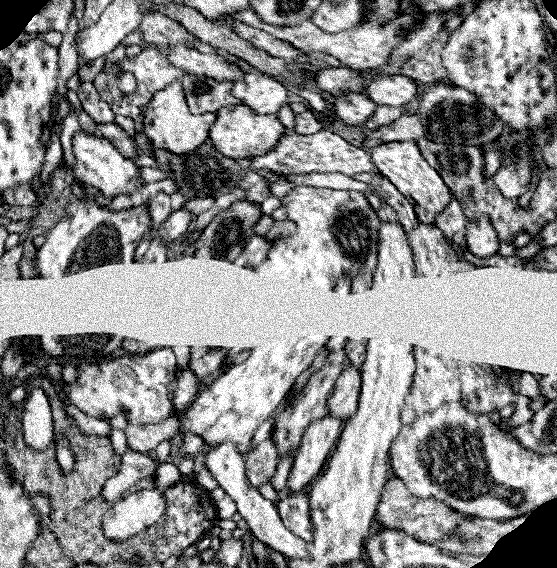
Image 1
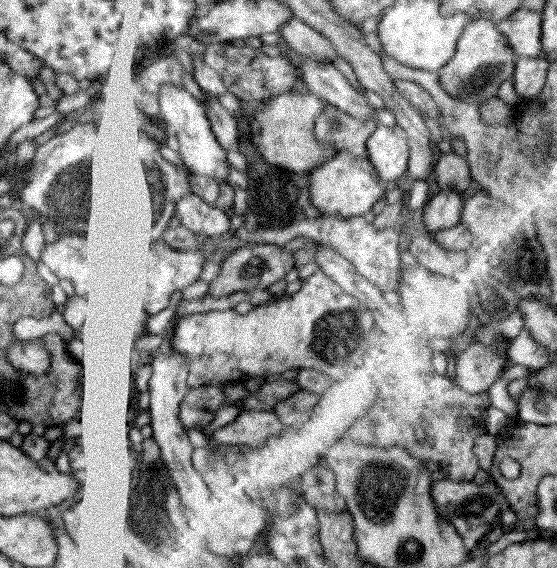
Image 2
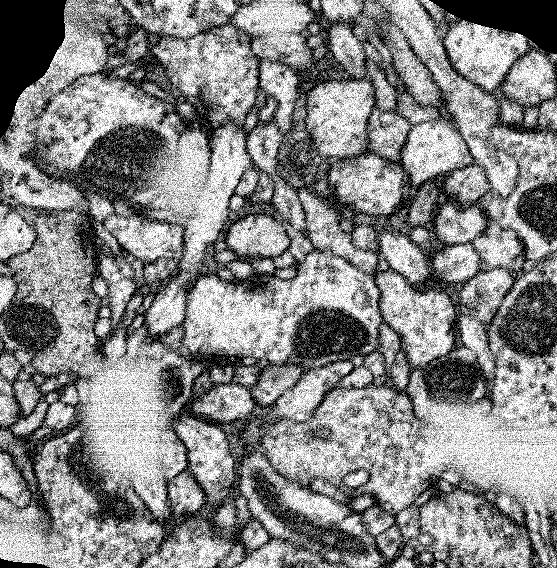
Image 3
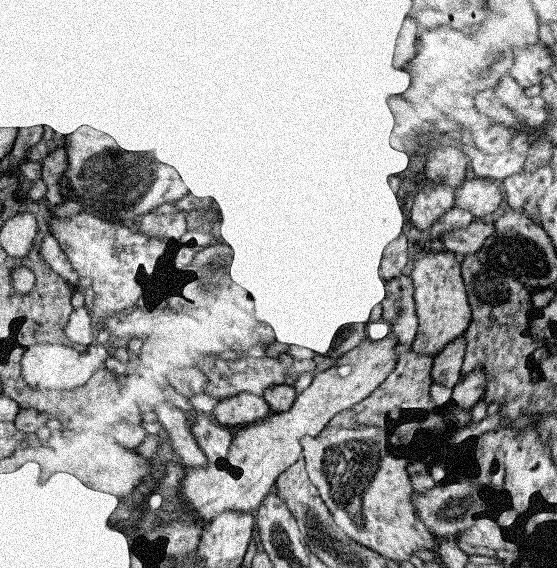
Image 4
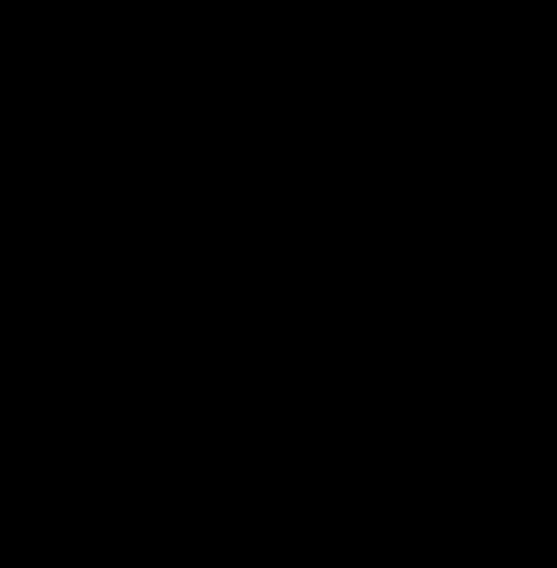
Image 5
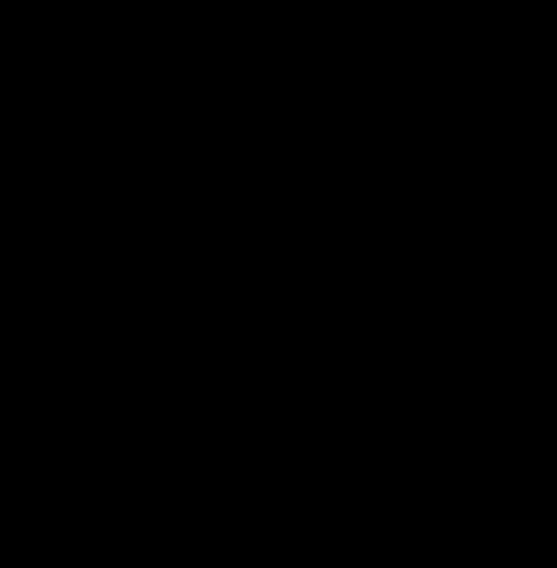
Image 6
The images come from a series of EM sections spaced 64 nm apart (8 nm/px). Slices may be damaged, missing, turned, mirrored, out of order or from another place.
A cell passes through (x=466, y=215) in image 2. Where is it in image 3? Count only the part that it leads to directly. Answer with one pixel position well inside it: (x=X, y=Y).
(x=501, y=249)

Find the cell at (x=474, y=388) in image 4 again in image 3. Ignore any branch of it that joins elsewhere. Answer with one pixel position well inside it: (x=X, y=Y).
(x=441, y=394)

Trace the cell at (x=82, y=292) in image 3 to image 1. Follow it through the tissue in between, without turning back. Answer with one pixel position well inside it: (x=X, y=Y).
(x=70, y=536)

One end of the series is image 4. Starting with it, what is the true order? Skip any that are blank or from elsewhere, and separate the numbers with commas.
4, 1, 2, 3

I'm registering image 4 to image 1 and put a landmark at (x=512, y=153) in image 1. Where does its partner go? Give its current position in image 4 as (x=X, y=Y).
(x=552, y=307)

